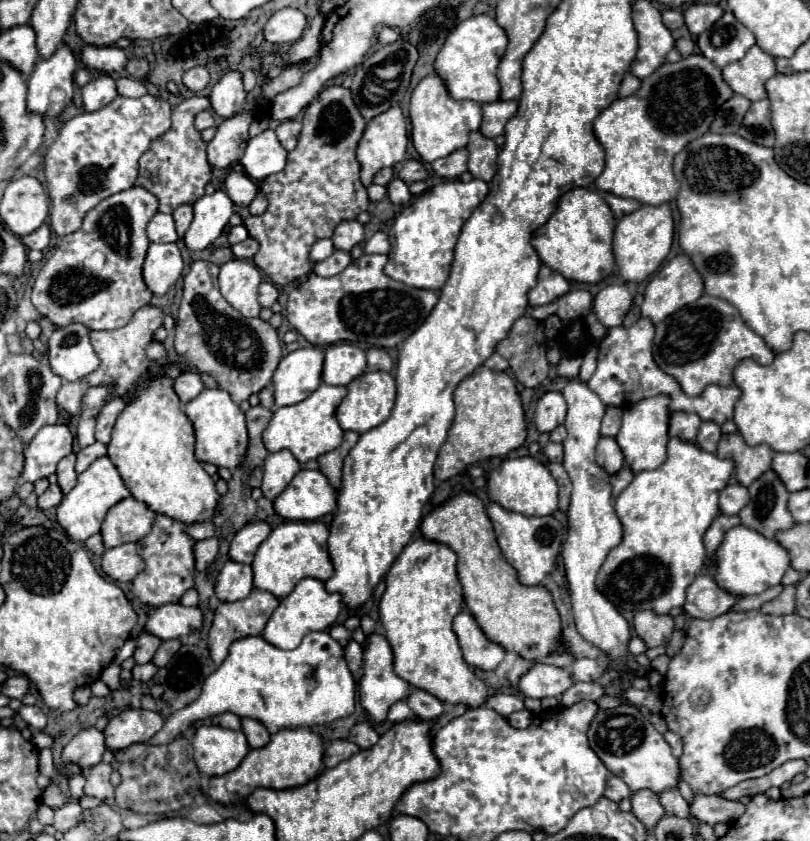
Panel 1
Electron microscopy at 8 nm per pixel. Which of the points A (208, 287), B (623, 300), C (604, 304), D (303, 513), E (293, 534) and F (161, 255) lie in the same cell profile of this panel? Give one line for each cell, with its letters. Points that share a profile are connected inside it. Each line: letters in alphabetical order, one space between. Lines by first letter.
A
B C
D
E
F

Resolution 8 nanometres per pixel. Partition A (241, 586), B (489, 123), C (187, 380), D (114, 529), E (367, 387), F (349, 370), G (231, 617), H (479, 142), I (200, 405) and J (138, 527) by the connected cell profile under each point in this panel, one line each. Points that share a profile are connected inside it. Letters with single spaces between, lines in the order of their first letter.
A
B
C
D J
E
F
G
H
I

